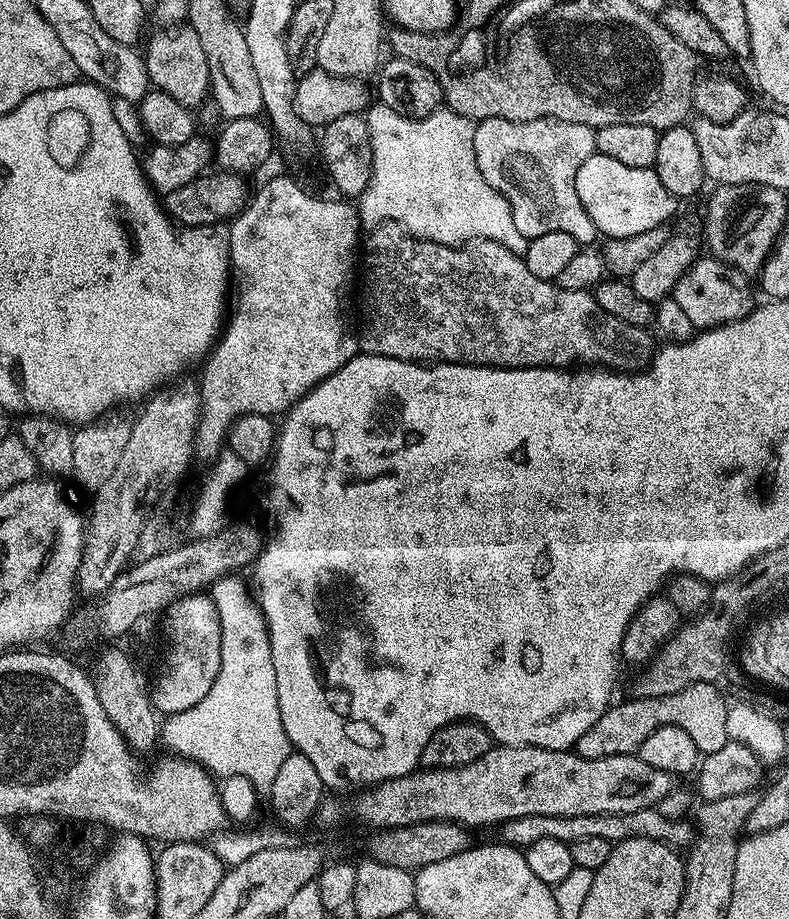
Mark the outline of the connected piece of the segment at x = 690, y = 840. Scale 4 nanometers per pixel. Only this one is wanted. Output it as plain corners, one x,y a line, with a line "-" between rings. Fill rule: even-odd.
657,807
634,810
630,814
598,814
597,816
551,816
534,814
526,818
514,818
499,825
499,839
511,848
526,849
541,838
558,838
558,842
571,846
582,838
606,838
613,842
630,838
650,838
668,845
669,848
687,850
694,843
694,824
688,818
666,818

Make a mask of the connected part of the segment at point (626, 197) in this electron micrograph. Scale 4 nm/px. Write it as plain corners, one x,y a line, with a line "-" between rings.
600,151
578,166
576,189
578,202
590,214
597,233
608,238
630,238
630,234
643,234
645,230
654,230
654,226
665,226
678,204
677,196
662,186
655,167
626,166

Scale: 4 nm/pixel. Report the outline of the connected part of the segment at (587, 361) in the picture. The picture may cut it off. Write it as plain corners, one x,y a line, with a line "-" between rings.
385,222
377,224
372,232
362,240
362,268
364,264
364,313
360,316
358,327
358,348
369,356
389,356
399,360
413,362
439,362
441,364
477,364
483,368
567,368
573,366
603,366
609,370
640,370
651,361
654,355
653,333
651,331
630,326
622,322
622,318
614,318
614,314
606,314
598,306
595,295
591,291
566,290
559,284
543,280
526,270
523,255
506,250
493,240
466,240
459,246
451,244
435,244
429,240
420,240
410,235
400,224

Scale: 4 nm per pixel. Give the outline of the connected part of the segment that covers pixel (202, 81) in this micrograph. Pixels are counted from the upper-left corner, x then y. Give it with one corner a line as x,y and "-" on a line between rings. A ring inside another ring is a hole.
187,22
164,26
156,31
160,32
153,34
148,44
148,50
144,50
142,54
148,71
149,85
157,92
170,94
170,98
182,102
182,106
186,106
188,109
198,109
199,104
204,99
207,101
210,96
210,66
206,62
206,50
202,50
202,42
199,40
198,34
194,34
191,24

